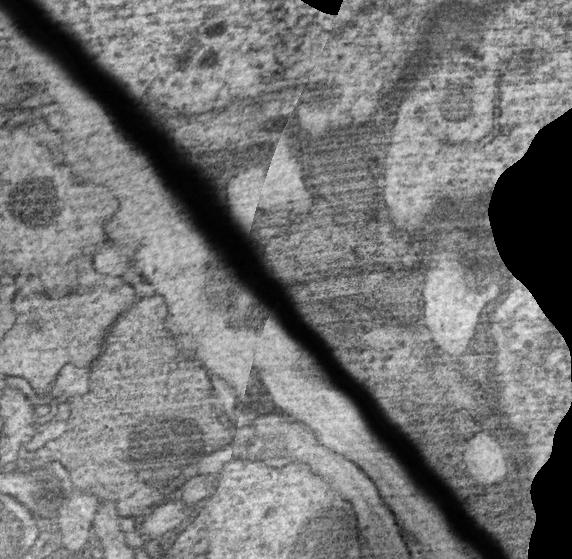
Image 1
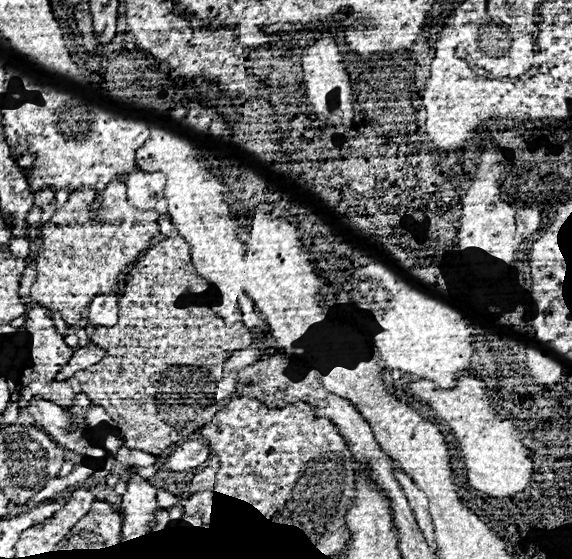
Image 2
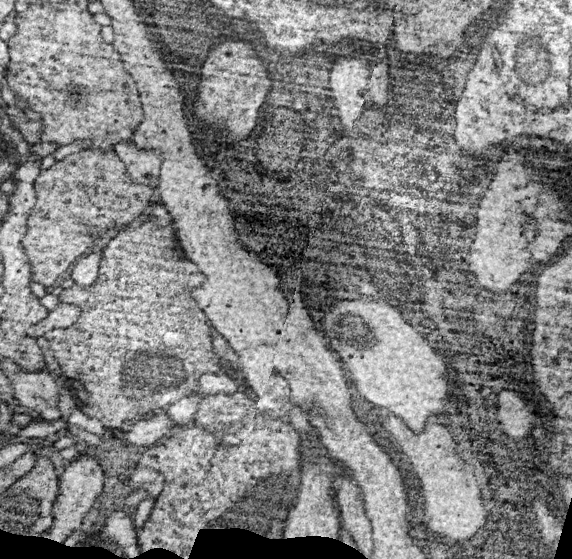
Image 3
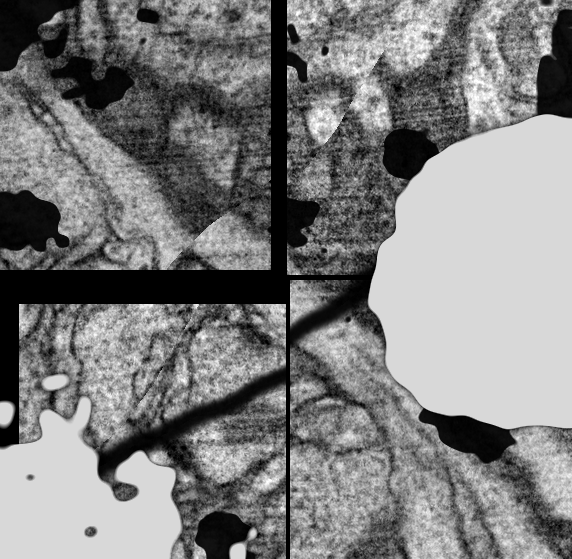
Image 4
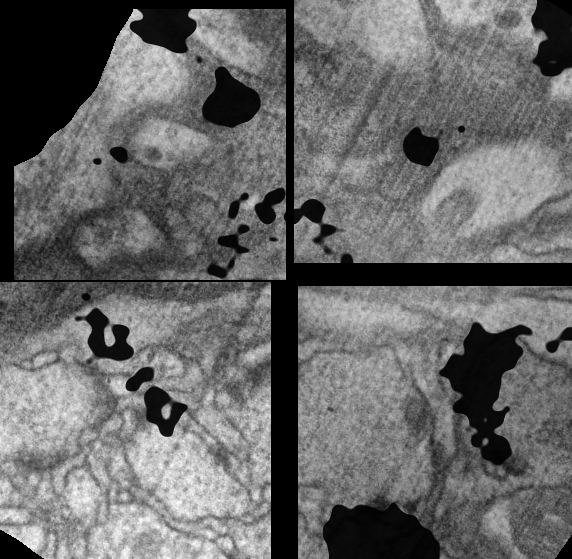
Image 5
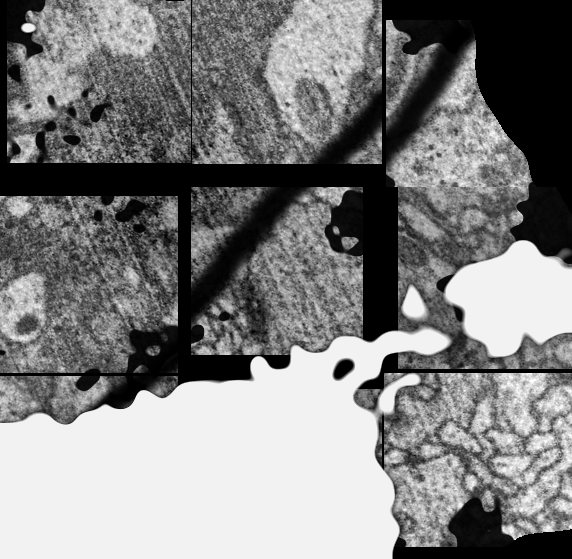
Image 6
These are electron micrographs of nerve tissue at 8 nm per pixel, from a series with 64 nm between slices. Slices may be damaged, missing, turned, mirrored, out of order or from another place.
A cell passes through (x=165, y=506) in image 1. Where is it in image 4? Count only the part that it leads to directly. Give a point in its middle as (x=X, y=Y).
(x=278, y=469)

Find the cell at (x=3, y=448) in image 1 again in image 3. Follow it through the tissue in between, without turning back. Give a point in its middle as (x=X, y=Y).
(x=6, y=335)

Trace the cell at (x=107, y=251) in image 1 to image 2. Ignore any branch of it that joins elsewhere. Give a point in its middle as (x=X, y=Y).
(x=147, y=190)

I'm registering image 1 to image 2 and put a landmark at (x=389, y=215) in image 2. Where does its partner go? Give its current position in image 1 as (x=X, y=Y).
(x=352, y=277)

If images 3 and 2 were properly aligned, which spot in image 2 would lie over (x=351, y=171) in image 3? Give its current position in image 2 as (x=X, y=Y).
(x=325, y=186)

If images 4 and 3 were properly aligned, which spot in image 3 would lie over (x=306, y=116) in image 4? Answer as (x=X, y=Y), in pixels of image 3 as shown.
(x=332, y=63)

